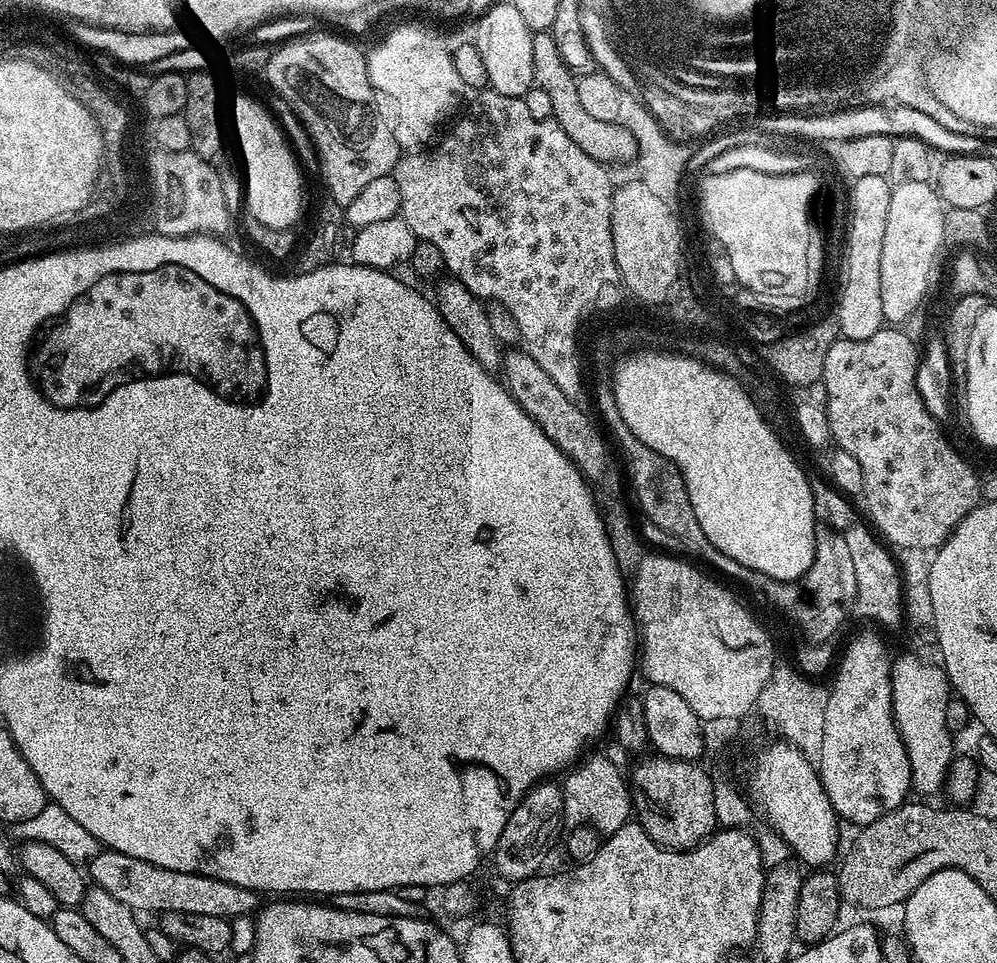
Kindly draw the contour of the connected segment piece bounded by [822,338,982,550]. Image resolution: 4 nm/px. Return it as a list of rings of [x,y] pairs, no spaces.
[[[837,338],[826,354],[822,389],[828,399],[829,430],[835,447],[858,458],[858,466],[862,466],[862,501],[868,507],[867,519],[889,545],[939,548],[962,518],[981,503],[981,477],[976,476],[975,470],[952,449],[941,425],[923,405],[922,397],[916,400],[914,396],[906,400],[842,400],[840,372],[842,338]]]

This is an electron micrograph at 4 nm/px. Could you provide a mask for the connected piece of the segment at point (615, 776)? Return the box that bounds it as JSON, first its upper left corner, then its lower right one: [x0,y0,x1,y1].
[563,754,631,836]

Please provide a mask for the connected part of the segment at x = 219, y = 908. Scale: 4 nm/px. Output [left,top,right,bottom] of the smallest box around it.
[86,850,262,922]

